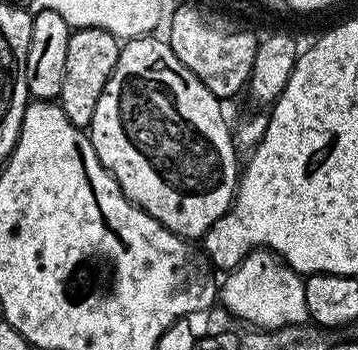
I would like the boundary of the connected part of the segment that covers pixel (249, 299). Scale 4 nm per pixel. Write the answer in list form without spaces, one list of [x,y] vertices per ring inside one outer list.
[[[252,248],[247,257],[222,277],[217,296],[222,307],[244,325],[274,330],[294,324],[306,324],[309,317],[305,306],[305,280],[268,248]]]

